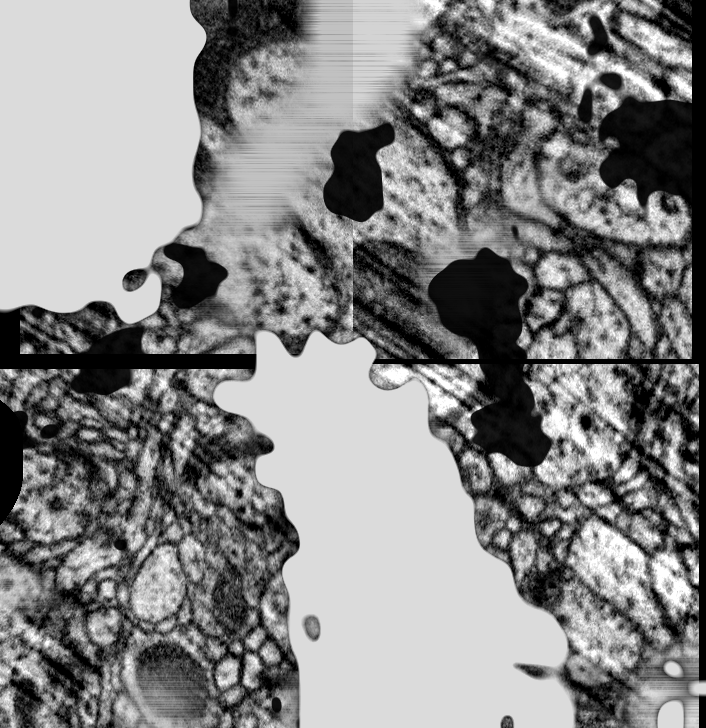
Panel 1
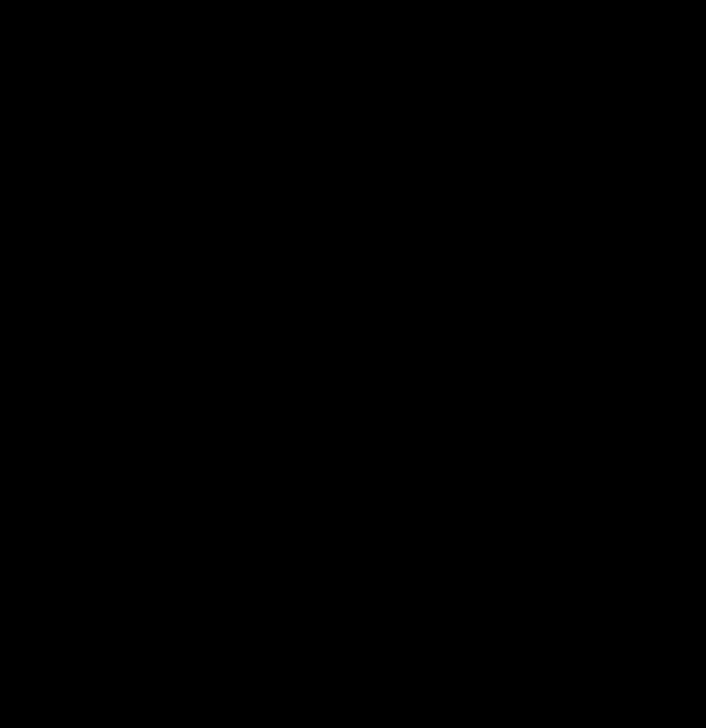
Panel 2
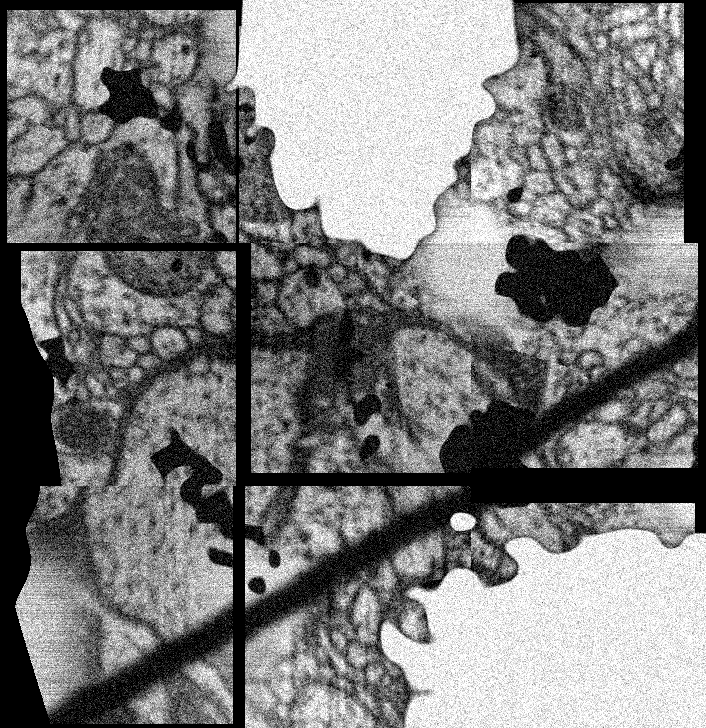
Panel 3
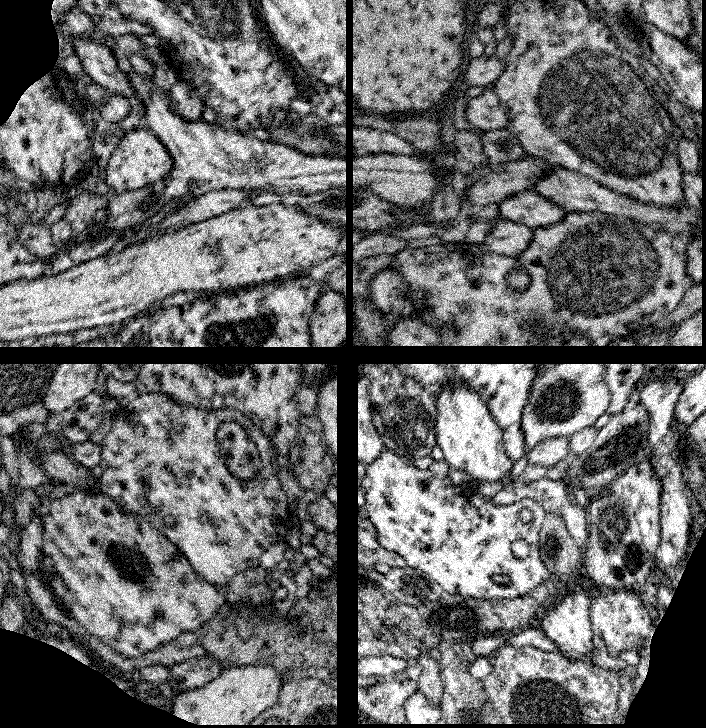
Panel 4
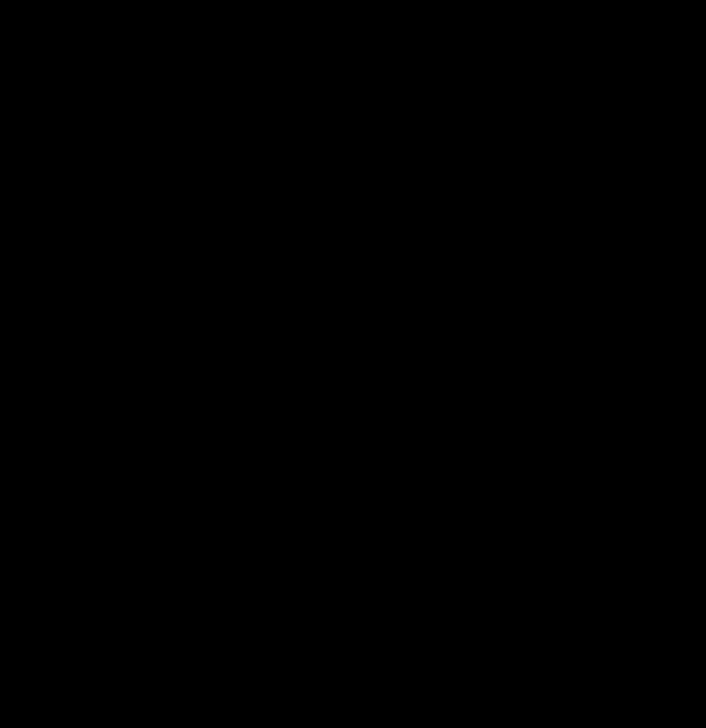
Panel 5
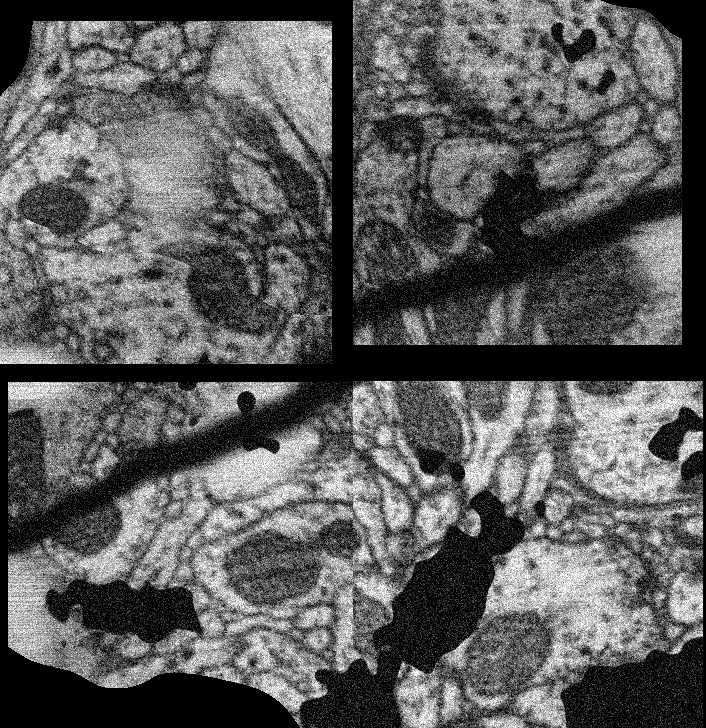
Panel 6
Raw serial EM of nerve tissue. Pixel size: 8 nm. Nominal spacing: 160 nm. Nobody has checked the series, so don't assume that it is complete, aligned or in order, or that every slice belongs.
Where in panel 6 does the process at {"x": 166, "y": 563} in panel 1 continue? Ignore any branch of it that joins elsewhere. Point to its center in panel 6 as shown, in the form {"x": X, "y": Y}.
{"x": 254, "y": 186}

